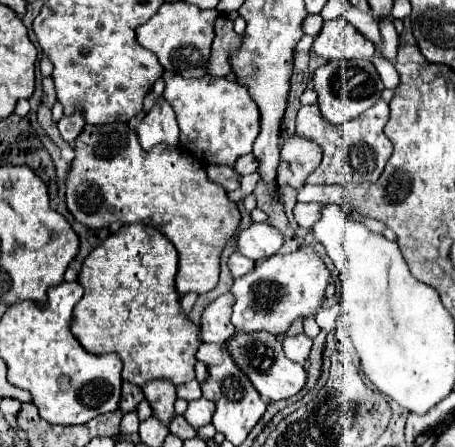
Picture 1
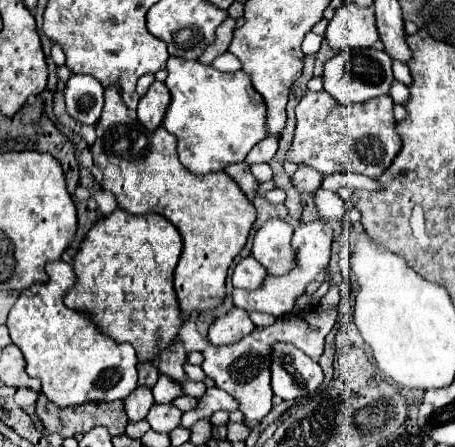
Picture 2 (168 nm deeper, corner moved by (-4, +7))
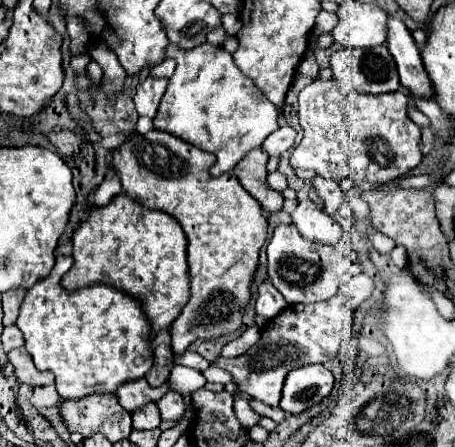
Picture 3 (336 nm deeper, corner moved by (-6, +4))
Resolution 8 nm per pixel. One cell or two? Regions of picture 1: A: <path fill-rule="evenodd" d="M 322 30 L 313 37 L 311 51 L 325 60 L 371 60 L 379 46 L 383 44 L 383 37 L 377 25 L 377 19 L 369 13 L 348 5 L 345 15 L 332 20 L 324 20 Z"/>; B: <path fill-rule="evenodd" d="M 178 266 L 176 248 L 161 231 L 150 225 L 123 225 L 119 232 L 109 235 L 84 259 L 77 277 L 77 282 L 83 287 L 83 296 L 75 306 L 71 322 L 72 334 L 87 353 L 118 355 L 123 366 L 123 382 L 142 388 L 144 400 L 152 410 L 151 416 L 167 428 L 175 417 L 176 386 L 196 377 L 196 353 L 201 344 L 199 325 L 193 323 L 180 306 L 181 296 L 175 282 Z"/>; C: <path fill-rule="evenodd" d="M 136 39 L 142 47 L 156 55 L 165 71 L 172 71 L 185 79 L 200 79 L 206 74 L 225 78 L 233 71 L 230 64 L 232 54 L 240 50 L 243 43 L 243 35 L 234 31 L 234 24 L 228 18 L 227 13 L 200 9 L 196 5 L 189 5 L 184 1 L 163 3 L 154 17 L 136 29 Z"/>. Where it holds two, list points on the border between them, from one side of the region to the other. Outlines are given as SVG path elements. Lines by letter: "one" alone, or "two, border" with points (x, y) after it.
A: two, border (343, 17), (361, 33), (377, 49)
B: two, border (175, 386), (169, 381), (154, 379), (146, 382), (141, 387)
C: two, border (219, 12), (213, 23), (214, 37), (210, 47), (210, 56), (207, 60), (207, 73)

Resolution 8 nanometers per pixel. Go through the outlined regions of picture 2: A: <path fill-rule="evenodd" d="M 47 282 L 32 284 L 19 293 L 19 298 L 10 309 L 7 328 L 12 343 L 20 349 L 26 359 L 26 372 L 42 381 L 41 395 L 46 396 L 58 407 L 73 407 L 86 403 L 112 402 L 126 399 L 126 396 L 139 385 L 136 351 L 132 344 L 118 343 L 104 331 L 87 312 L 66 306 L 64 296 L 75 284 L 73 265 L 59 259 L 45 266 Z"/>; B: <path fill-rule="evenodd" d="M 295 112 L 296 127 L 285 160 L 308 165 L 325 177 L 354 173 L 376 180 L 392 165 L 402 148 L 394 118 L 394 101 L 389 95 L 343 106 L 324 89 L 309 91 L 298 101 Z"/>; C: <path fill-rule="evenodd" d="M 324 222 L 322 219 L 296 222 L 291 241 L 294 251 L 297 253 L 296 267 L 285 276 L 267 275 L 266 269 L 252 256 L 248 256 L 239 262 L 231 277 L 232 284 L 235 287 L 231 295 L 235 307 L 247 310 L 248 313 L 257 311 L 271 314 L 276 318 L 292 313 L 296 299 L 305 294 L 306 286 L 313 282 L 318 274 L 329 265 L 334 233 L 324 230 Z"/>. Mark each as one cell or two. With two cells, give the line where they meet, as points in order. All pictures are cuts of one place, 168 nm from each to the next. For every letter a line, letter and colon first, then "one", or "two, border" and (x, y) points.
A: one
B: one
C: two, border (267, 275), (264, 282), (255, 289), (235, 288)

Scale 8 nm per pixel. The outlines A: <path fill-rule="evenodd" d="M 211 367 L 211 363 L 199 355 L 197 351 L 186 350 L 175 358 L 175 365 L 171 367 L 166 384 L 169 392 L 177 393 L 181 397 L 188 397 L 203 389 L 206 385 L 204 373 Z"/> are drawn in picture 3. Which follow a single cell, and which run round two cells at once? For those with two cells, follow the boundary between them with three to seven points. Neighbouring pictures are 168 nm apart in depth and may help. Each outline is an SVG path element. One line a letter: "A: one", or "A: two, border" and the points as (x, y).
A: two, border (175, 363), (187, 365), (203, 373)

